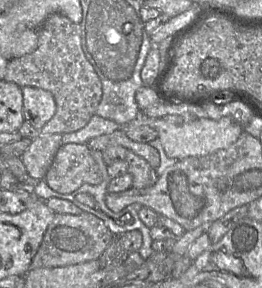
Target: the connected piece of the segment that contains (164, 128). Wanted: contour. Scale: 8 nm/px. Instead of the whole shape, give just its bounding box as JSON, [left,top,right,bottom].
[128,111,243,160]

